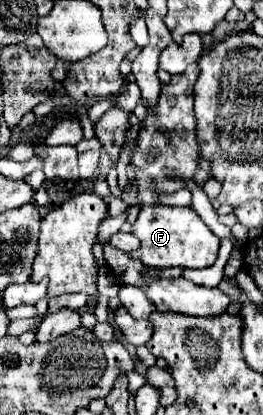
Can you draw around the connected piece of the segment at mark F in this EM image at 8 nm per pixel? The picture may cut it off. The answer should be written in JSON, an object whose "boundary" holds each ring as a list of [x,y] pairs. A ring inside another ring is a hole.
{"boundary":[[[144,205],[138,219],[132,225],[132,233],[140,239],[140,249],[132,251],[130,257],[150,267],[208,267],[216,261],[220,239],[210,227],[198,217],[192,207],[168,207],[168,205]]]}

